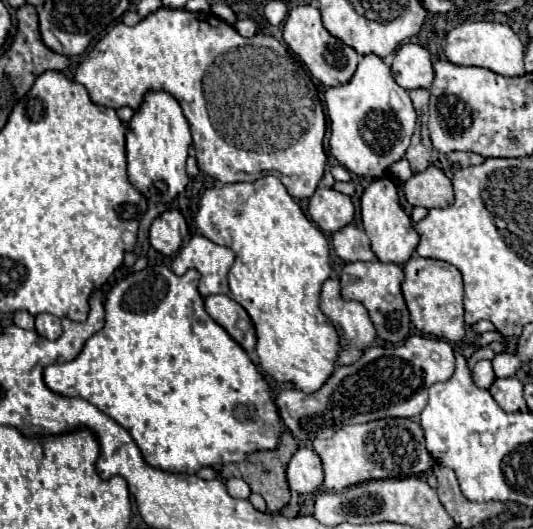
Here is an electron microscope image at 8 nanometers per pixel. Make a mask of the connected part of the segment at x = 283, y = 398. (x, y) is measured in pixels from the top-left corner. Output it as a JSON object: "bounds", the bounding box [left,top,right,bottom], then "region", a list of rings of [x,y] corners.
{"bounds":[274,336,454,440],"region":[[[410,336],[404,344],[396,348],[382,348],[370,346],[364,350],[364,356],[350,366],[340,366],[332,372],[332,376],[324,382],[324,386],[312,394],[300,390],[282,390],[274,398],[274,406],[292,432],[296,440],[314,440],[314,438],[330,438],[336,430],[348,424],[362,424],[368,420],[398,416],[398,418],[414,418],[418,420],[426,402],[428,402],[428,388],[436,382],[446,382],[454,372],[454,360],[450,358],[450,344],[440,338],[430,336]]]}

